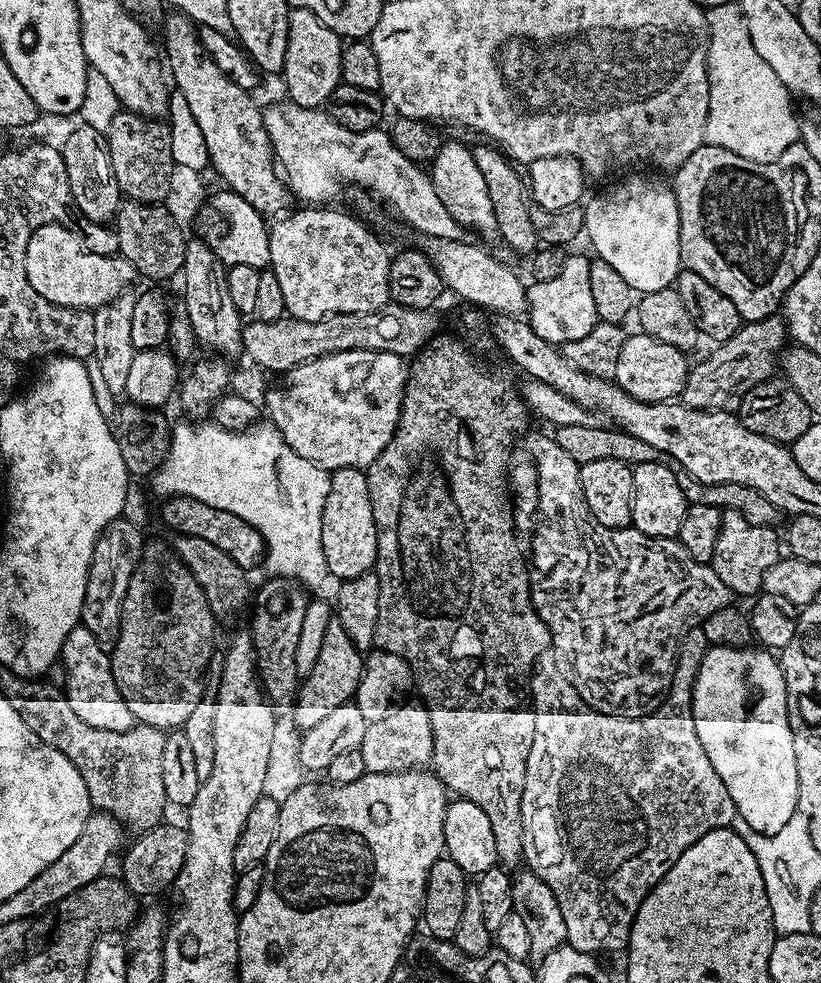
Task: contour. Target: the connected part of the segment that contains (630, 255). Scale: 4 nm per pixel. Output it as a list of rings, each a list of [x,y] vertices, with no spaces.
[[[632,176],[614,185],[605,196],[590,200],[582,208],[583,231],[596,251],[595,255],[610,262],[610,266],[626,278],[633,293],[643,294],[673,287],[682,265],[678,202],[671,187],[648,176]]]

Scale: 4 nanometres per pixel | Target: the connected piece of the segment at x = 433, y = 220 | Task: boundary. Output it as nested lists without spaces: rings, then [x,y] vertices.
[[[291,102],[283,103],[269,112],[267,109],[263,118],[275,163],[293,197],[300,199],[301,196],[304,202],[320,206],[335,201],[332,199],[339,194],[340,184],[357,184],[360,188],[369,188],[378,199],[385,200],[398,219],[405,220],[424,238],[461,239],[461,226],[450,218],[446,206],[442,206],[432,185],[431,175],[396,148],[383,127],[352,132],[333,120],[327,111],[303,108]]]

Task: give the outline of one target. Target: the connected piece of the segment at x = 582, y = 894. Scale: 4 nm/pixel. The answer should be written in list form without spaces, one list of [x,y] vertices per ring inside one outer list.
[[[701,627],[692,628],[684,635],[678,649],[676,673],[668,696],[658,711],[651,712],[649,716],[644,716],[640,720],[624,720],[620,716],[607,716],[596,712],[578,694],[575,683],[567,675],[564,677],[560,673],[559,666],[552,660],[545,659],[530,677],[530,703],[533,712],[536,713],[536,721],[534,722],[534,746],[530,746],[530,758],[526,762],[526,786],[522,794],[524,860],[530,871],[538,874],[538,878],[542,878],[542,882],[546,882],[550,890],[554,890],[554,898],[558,898],[562,918],[566,918],[566,944],[567,947],[572,947],[573,953],[623,953],[627,949],[632,923],[642,902],[652,893],[658,881],[670,871],[674,862],[678,862],[678,858],[682,858],[682,854],[686,854],[686,850],[690,850],[690,846],[694,846],[698,838],[719,828],[731,828],[733,820],[737,819],[734,798],[730,798],[730,790],[726,790],[726,782],[718,778],[718,770],[714,770],[714,766],[710,766],[710,758],[706,758],[706,752],[698,740],[692,713],[692,691],[695,679],[698,678],[699,667],[702,666],[703,656],[707,654],[709,647],[706,634]]]

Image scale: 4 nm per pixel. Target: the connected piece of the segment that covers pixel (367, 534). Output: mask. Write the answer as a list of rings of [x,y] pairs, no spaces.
[[[338,468],[331,473],[322,510],[322,554],[326,554],[329,577],[337,576],[337,581],[358,578],[362,574],[373,571],[376,562],[376,523],[374,510],[370,506],[368,477],[361,469]]]

